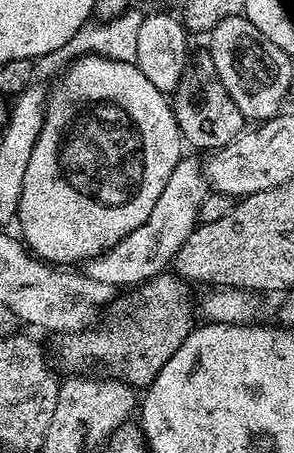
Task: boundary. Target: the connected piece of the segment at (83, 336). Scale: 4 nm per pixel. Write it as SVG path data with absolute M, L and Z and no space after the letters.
M166 272L148 278L132 291L137 306L129 306L106 326L78 330L64 339L61 354L73 366L105 366L104 373L134 388L148 388L163 372L163 364L179 352L179 344L194 329L195 298L189 295L190 283Z

